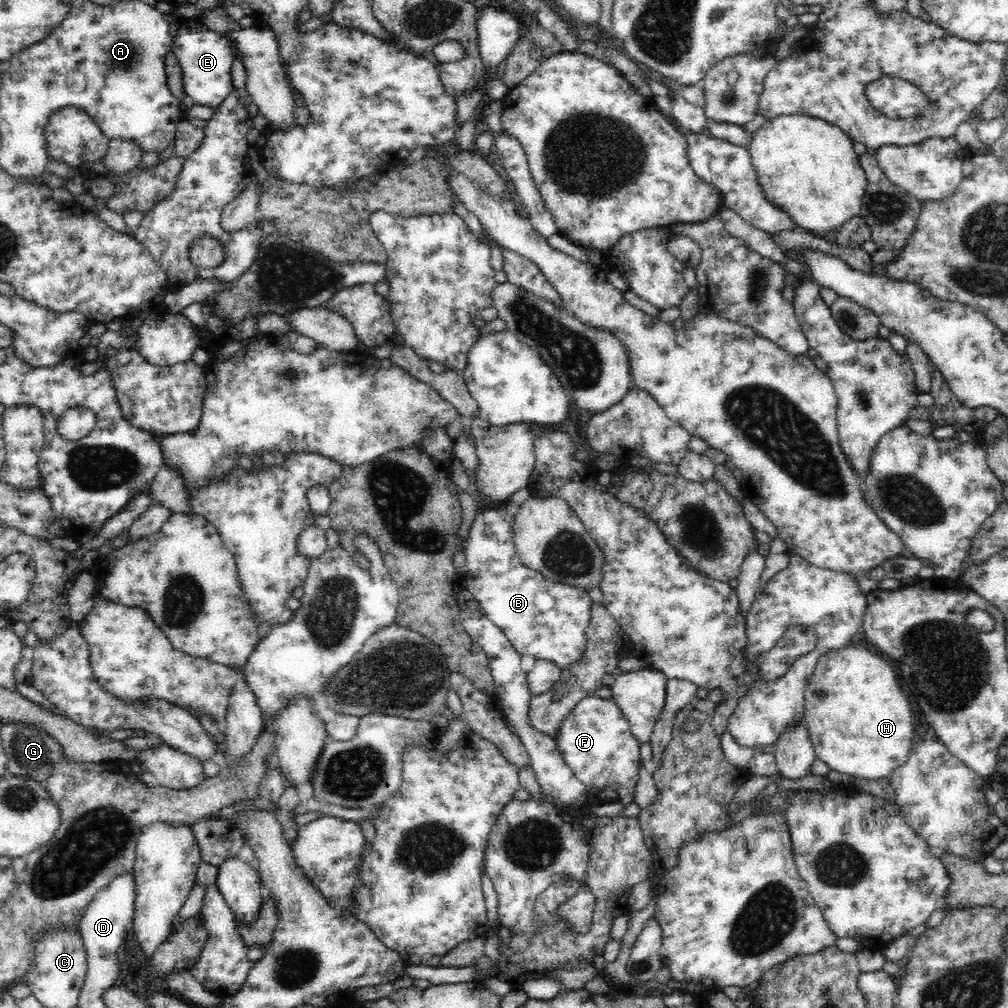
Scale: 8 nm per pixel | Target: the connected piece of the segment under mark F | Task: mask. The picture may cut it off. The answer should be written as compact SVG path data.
M596 695L584 698L564 718L555 742L566 765L586 785L590 802L604 800L604 803L618 802L624 806L634 803L638 770L644 762L640 758L641 743L632 734L628 719L614 699Z

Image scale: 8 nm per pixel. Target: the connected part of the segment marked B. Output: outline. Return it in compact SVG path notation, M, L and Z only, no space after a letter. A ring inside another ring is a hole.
M509 509L478 511L467 539L464 556L466 571L461 573L460 578L468 591L472 591L474 598L478 599L487 618L503 630L520 656L552 659L561 670L564 670L572 666L571 664L585 651L585 630L592 616L592 600L586 589L546 578L540 571L524 566L514 546L514 520L515 517Z

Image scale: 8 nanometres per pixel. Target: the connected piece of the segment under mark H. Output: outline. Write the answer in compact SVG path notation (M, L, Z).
M844 646L819 658L804 694L804 723L816 757L844 779L888 778L912 750L914 714L894 668L864 646Z

